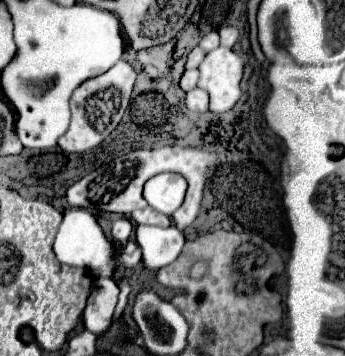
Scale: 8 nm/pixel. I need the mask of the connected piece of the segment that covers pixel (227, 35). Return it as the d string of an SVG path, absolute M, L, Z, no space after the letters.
M220 26L218 32L220 32L222 46L228 46L228 48L232 48L238 42L238 38L240 38L238 28L234 28L234 26Z

